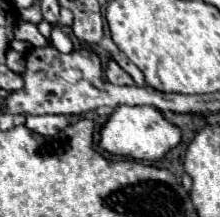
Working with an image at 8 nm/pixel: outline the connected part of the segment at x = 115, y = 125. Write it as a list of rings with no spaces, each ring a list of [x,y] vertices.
[[[119,105],[109,123],[101,129],[101,147],[113,155],[125,155],[143,161],[161,159],[171,147],[181,141],[181,131],[163,119],[163,115],[149,105]]]

